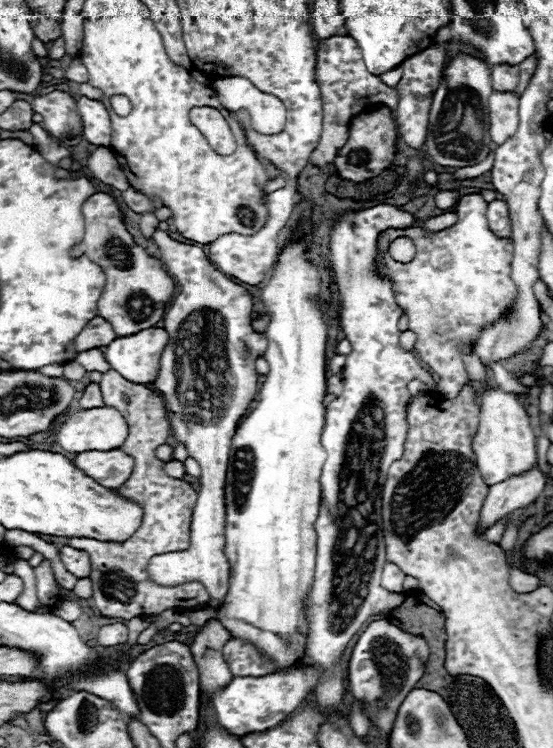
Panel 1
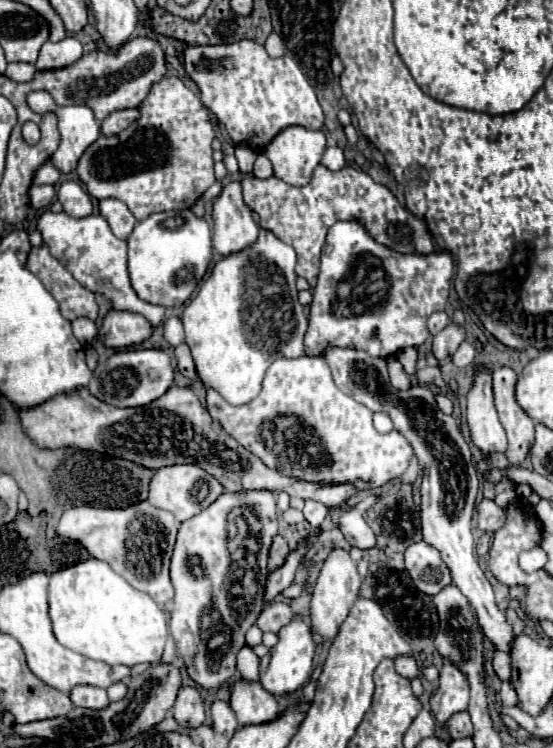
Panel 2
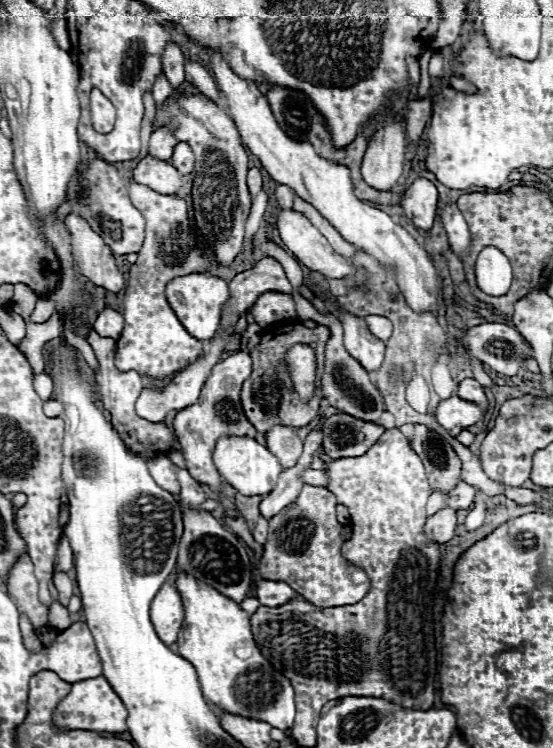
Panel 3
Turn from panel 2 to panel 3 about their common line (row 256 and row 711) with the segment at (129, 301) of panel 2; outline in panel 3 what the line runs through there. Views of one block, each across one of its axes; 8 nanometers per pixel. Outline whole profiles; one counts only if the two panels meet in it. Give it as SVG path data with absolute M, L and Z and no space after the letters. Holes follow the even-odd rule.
M90 678L72 684L72 692L62 698L54 710L54 724L60 730L92 730L92 732L124 732L126 728L126 708L116 696L106 678Z

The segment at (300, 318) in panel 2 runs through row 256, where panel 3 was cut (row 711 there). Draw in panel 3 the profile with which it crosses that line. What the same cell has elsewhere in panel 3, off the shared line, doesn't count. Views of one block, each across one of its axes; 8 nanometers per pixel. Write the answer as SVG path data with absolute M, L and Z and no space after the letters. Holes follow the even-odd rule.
M184 572L178 574L176 588L184 602L184 624L178 634L178 652L194 664L204 698L228 714L290 730L296 716L294 690L288 678L278 676L272 670L272 664L256 646L250 628L250 614L246 614L234 600Z

